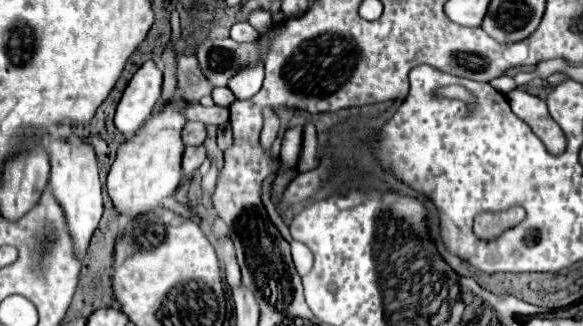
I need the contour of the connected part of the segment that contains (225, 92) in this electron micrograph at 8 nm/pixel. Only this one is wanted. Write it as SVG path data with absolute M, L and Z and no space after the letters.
M213 88L211 96L213 96L217 106L229 106L235 100L235 96L233 96L233 92L229 88Z

